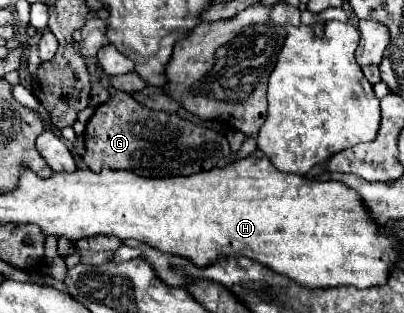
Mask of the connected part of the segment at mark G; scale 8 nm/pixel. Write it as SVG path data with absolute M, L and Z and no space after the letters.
M110 88L108 102L100 104L94 116L86 124L84 132L84 162L90 170L100 172L104 166L114 170L132 170L138 176L164 178L164 176L186 176L202 170L210 170L220 158L228 156L228 142L222 134L182 120L176 112L162 112L146 108L136 102L132 94Z

